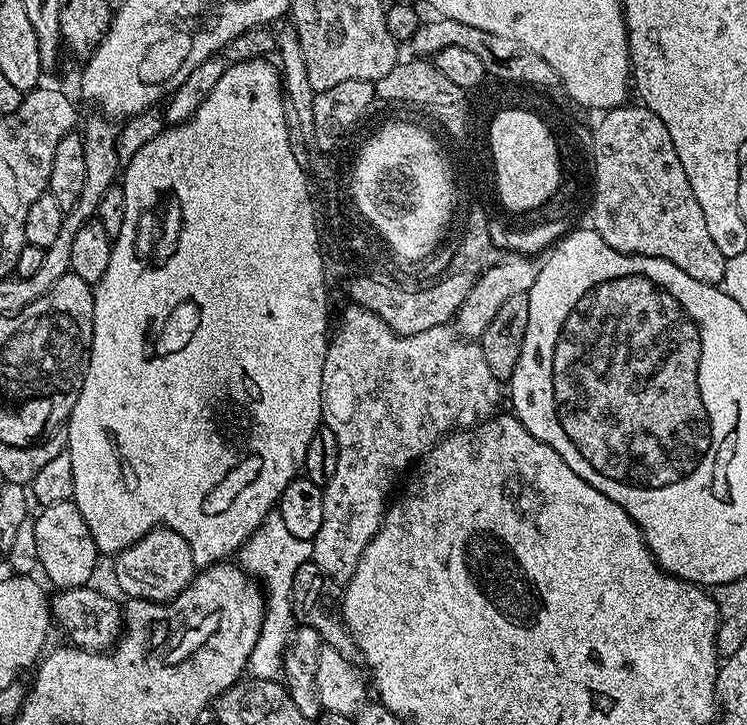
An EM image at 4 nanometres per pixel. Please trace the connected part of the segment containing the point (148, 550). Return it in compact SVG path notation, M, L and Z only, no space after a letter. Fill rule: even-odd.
M157 526L141 540L135 540L129 548L115 557L116 584L133 600L175 601L178 593L192 583L198 566L192 561L192 551L172 528Z

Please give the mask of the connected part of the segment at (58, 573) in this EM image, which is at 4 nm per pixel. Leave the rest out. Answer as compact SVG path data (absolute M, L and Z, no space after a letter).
M72 500L66 502L54 502L53 504L41 507L40 516L35 517L34 542L38 542L38 565L39 571L48 575L47 583L53 584L53 589L63 590L65 588L83 588L89 583L92 571L96 568L96 556L98 549L94 538L90 534L90 526L86 526L86 518L78 510L78 506Z

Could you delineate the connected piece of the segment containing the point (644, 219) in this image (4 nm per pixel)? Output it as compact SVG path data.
M632 103L607 109L596 129L590 132L590 137L596 141L598 169L598 193L595 207L590 212L590 227L614 250L630 256L662 258L674 262L678 270L686 270L686 274L698 278L698 282L719 285L722 270L726 270L726 258L710 238L702 206L698 206L698 198L694 198L694 190L690 190L682 162L678 162L678 150L674 150L674 142L670 142L670 130L666 130L662 118L645 108L643 103Z

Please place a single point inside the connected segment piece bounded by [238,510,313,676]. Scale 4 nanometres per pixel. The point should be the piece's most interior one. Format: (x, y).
(272, 554)

